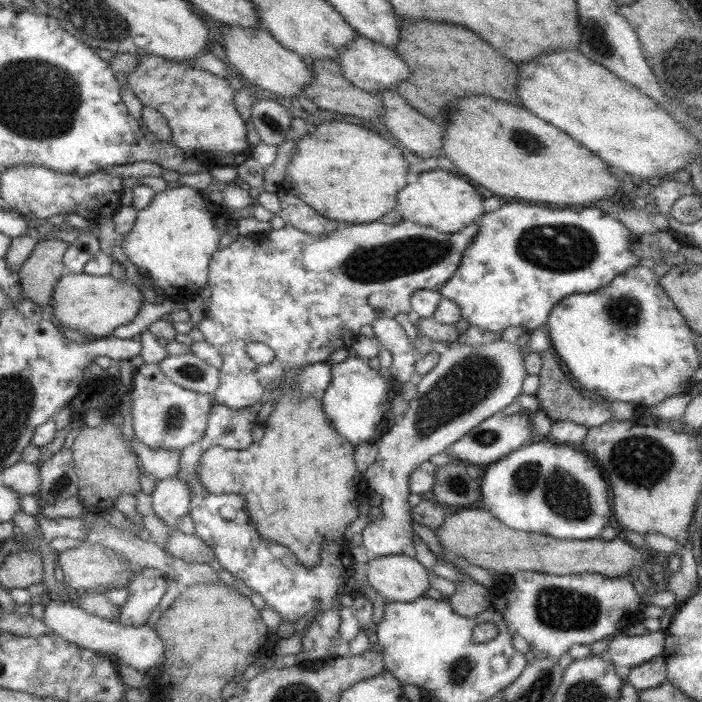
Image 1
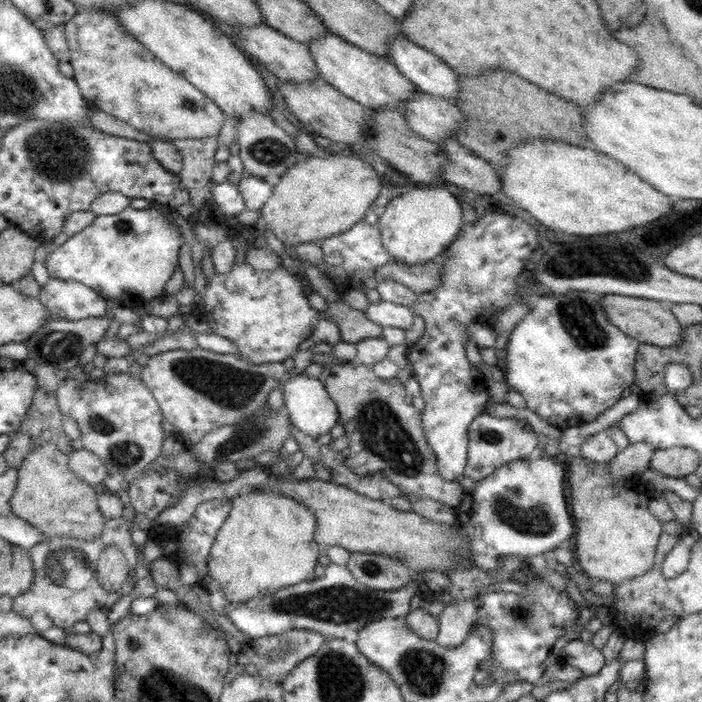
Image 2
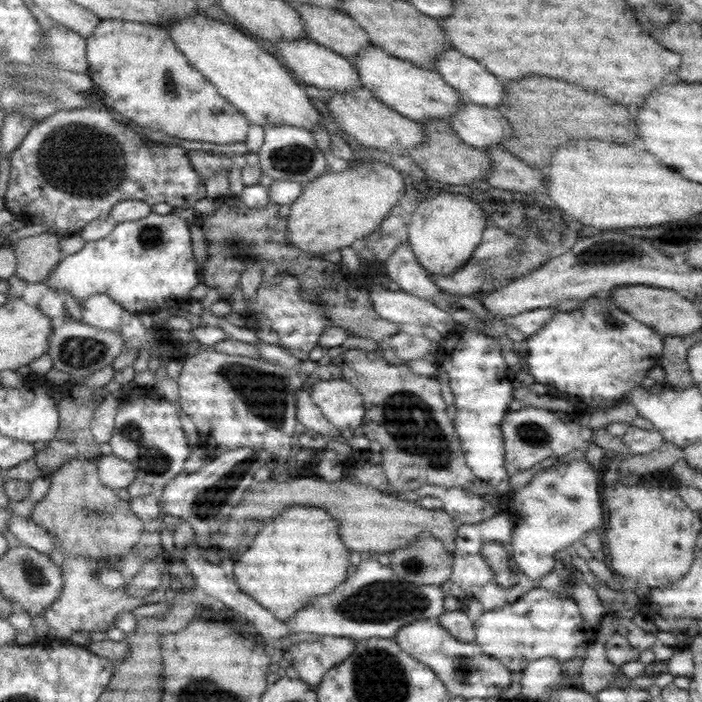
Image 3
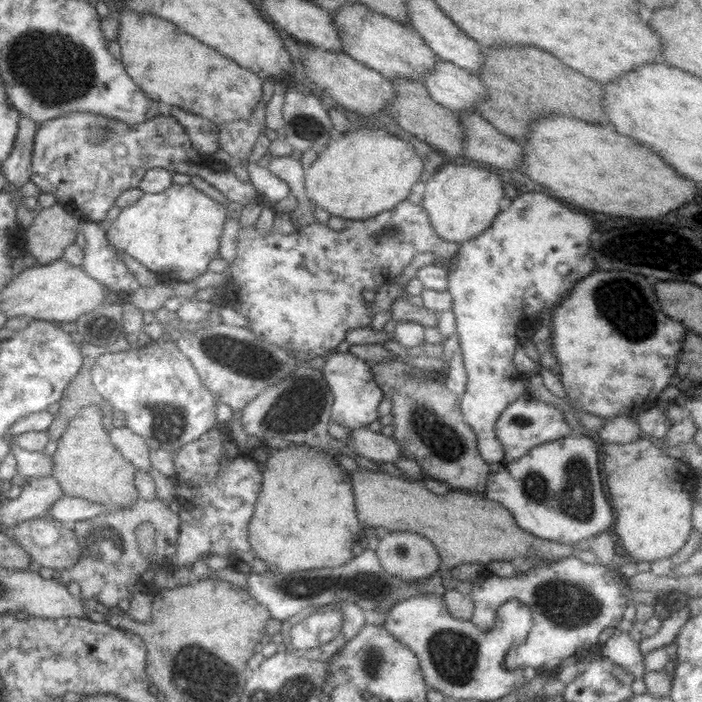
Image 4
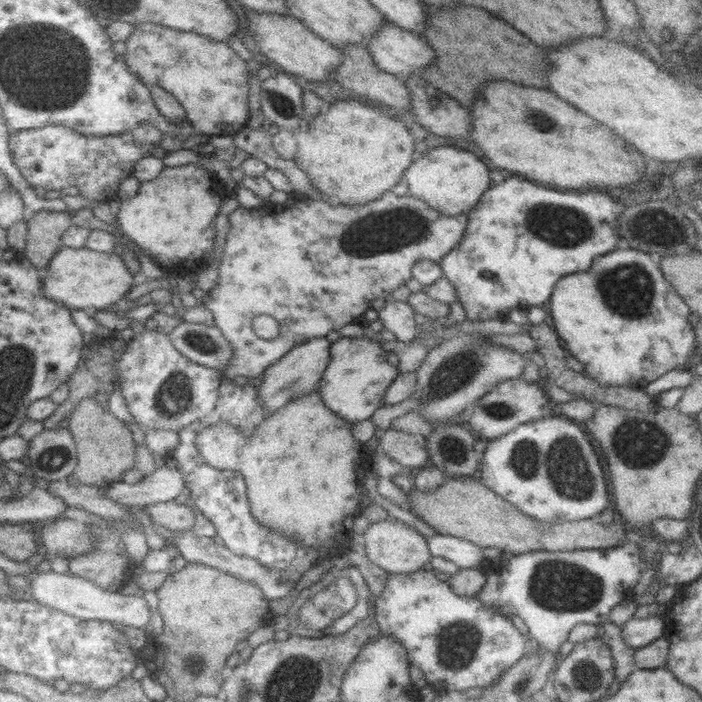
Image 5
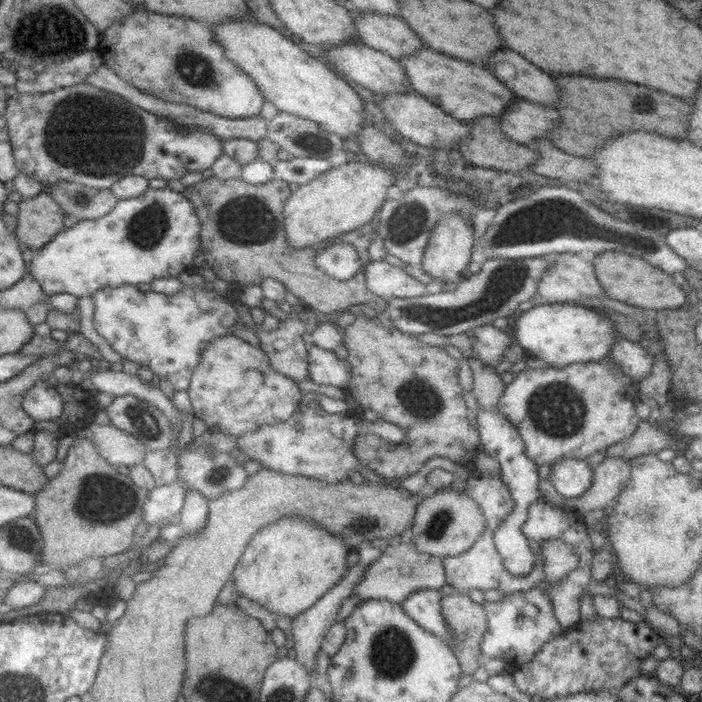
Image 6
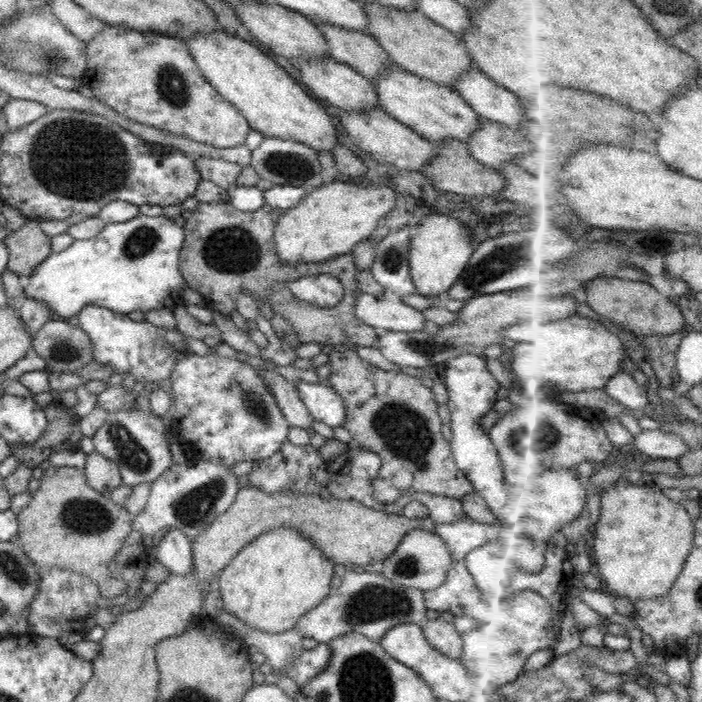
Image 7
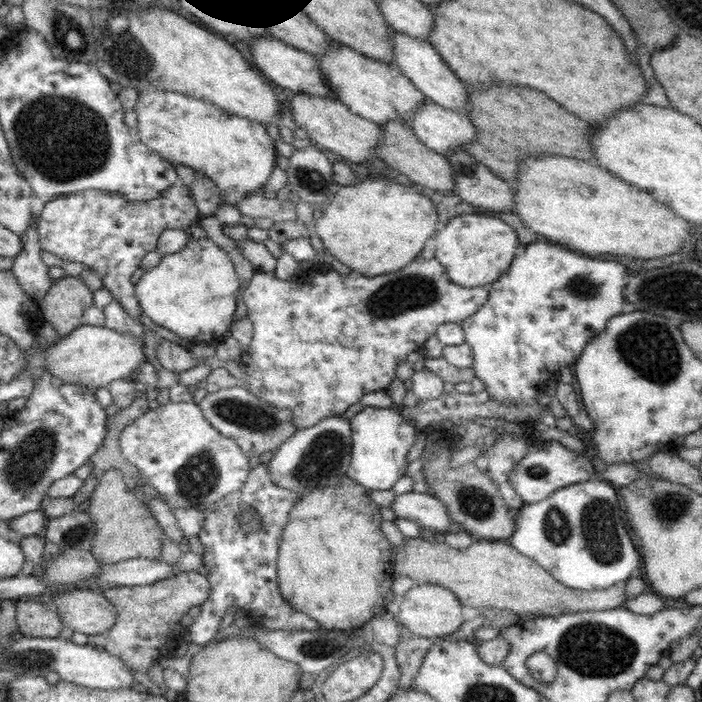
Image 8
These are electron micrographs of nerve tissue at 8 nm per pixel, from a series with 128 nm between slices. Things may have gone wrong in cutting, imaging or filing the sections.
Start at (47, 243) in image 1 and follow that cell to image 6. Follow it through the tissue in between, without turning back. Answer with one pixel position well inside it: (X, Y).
(39, 219)

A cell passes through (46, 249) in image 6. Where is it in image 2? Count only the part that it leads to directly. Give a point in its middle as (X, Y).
(134, 253)

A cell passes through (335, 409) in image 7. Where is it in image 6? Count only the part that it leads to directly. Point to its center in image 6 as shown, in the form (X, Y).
(323, 368)

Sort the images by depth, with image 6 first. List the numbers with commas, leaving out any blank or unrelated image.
6, 7, 3, 2, 4, 8, 5, 1

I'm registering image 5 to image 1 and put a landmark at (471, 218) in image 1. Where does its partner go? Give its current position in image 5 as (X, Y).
(478, 194)

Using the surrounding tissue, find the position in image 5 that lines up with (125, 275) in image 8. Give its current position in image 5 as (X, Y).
(99, 203)

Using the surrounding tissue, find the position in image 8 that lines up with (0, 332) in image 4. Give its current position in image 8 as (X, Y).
(18, 402)

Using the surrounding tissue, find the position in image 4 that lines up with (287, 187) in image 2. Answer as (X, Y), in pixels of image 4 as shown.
(328, 170)

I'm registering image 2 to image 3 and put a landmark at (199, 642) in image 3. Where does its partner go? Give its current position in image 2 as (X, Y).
(159, 638)

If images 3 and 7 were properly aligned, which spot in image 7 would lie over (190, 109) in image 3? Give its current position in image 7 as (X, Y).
(188, 111)

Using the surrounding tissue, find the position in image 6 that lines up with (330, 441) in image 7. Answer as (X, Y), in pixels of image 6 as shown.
(349, 412)

